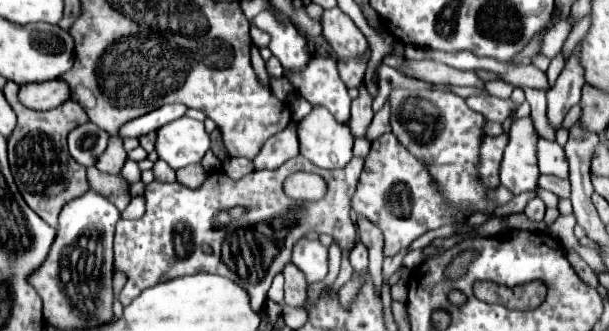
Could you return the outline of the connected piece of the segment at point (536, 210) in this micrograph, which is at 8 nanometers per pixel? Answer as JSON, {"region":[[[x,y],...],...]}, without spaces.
{"region":[[[533,198],[527,206],[525,206],[525,214],[529,220],[535,220],[535,222],[541,222],[543,216],[545,216],[545,204],[541,198]]]}

